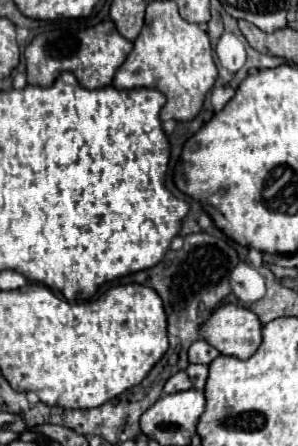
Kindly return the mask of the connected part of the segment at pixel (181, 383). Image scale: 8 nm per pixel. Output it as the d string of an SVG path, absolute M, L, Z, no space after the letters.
M179 371L175 373L167 383L165 383L165 389L163 393L169 395L169 393L177 393L177 391L185 391L185 389L191 389L193 383L189 381L189 375L185 371Z

